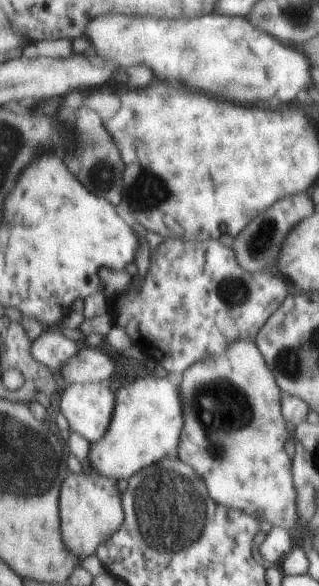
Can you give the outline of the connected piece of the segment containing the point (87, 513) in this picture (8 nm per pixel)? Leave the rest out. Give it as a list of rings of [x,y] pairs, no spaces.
[[[89,463],[90,474],[69,473],[60,484],[61,494],[61,521],[62,535],[66,541],[66,547],[78,555],[80,559],[97,555],[101,545],[109,540],[116,532],[119,532],[125,523],[125,506],[122,503],[122,494],[116,488],[118,479],[106,477],[100,471],[96,471]]]

